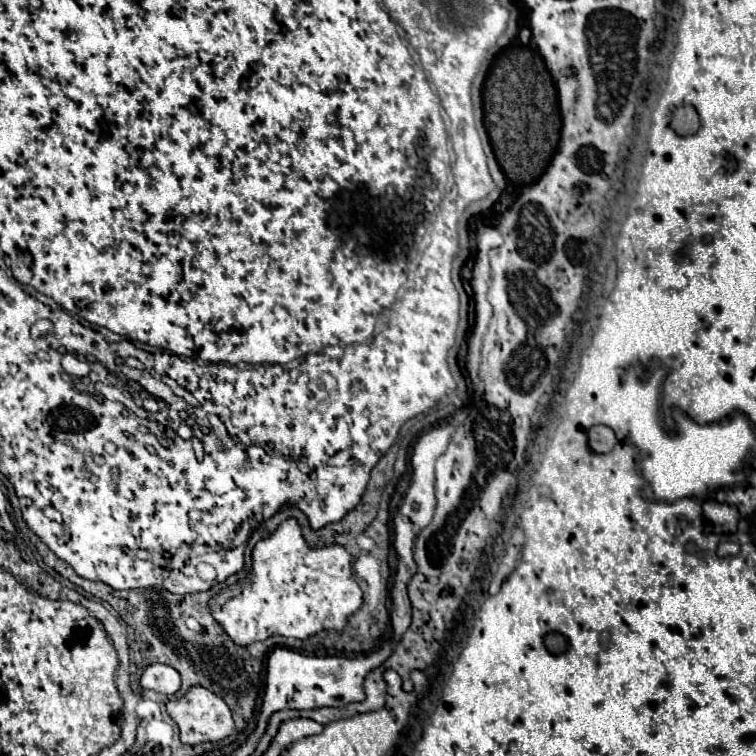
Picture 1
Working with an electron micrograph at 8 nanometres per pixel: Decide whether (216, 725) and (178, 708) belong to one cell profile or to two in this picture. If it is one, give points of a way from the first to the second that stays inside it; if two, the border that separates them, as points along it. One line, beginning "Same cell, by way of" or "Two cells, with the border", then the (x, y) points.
Same cell, by way of (191, 720)

